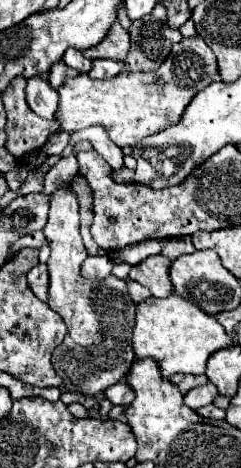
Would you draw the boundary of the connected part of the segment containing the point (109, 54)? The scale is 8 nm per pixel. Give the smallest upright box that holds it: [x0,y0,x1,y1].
[82,19,130,61]

